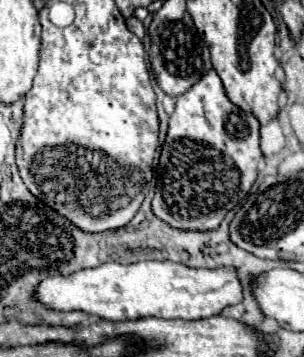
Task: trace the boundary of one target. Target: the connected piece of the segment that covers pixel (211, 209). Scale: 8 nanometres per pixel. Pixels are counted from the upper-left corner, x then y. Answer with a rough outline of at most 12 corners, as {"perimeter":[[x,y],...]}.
{"perimeter":[[214,69],[176,97],[154,213],[210,231],[258,175],[260,123]]}

